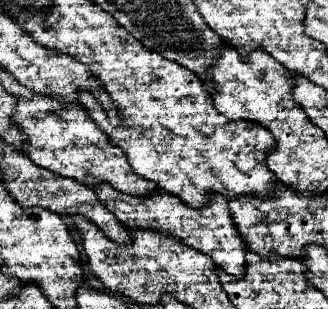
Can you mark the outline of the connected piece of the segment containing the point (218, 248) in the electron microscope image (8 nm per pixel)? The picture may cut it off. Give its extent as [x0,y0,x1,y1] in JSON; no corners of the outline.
[94,184,246,278]

